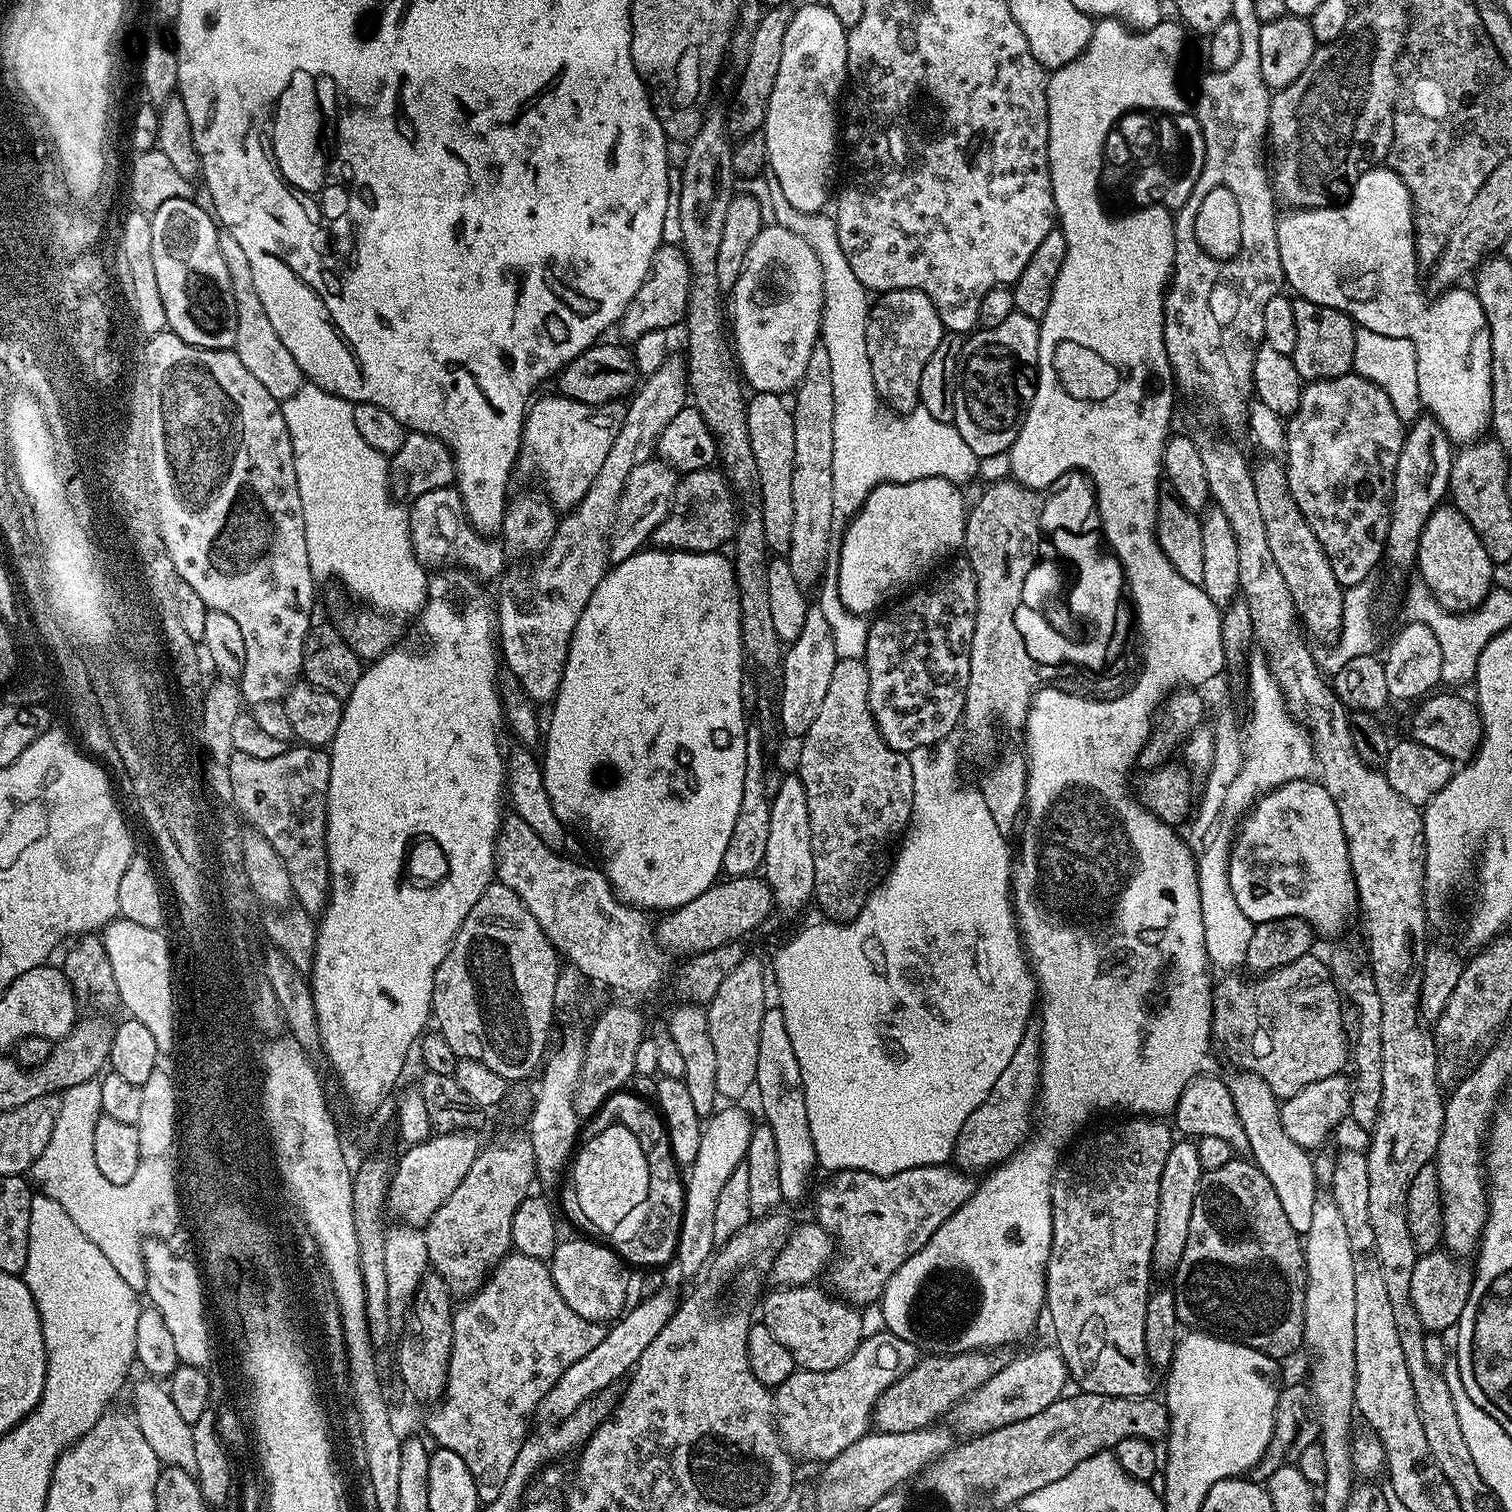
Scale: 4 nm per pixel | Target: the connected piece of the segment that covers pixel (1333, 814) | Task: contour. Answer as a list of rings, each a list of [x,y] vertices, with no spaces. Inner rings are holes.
[[[1315,779],[1291,780],[1289,784],[1284,784],[1280,788],[1261,796],[1251,805],[1250,811],[1242,820],[1238,839],[1232,845],[1232,856],[1229,860],[1229,880],[1238,906],[1242,908],[1246,918],[1252,920],[1255,925],[1266,924],[1271,920],[1285,920],[1293,916],[1299,920],[1305,920],[1321,937],[1336,936],[1347,926],[1352,911],[1356,912],[1358,908],[1356,879],[1352,876],[1352,863],[1348,860],[1348,842],[1344,838],[1342,818],[1338,818],[1338,810],[1334,806],[1330,794],[1324,789],[1323,783],[1317,782]]]

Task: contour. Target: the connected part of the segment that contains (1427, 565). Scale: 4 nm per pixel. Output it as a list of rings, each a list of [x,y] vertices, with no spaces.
[[[1441,506],[1432,512],[1420,539],[1419,568],[1424,575],[1422,583],[1447,612],[1476,611],[1494,587],[1490,554],[1486,554],[1486,546],[1482,546],[1474,526],[1455,506]]]

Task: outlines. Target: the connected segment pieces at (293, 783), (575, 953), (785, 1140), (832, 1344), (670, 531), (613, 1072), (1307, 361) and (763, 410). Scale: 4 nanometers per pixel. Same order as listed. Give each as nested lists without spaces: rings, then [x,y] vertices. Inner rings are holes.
[[[316,746],[289,747],[274,758],[250,758],[236,752],[230,758],[231,803],[248,819],[247,827],[270,842],[290,876],[295,903],[309,914],[323,913],[328,905],[328,847],[326,846],[326,814],[330,786],[331,755]]]
[[[508,814],[500,821],[500,832],[496,835],[496,875],[499,883],[510,886],[514,894],[534,914],[538,926],[552,943],[552,947],[571,967],[589,981],[597,980],[608,988],[617,988],[628,996],[648,996],[664,980],[665,953],[654,939],[653,921],[648,921],[643,911],[623,904],[616,897],[612,884],[599,867],[587,868],[584,864],[575,864],[572,860],[560,856],[557,849],[546,846],[522,818]]]
[[[779,1010],[765,1011],[762,1030],[758,1030],[758,1070],[754,1092],[760,1095],[763,1123],[768,1124],[774,1133],[782,1201],[785,1205],[796,1204],[808,1191],[813,1191],[812,1171],[817,1171],[818,1165],[814,1138],[810,1138],[810,1118],[806,1118],[806,1098],[798,1058],[794,1058],[794,1046],[790,1046],[790,1034],[786,1034],[786,1018]]]
[[[777,1287],[764,1300],[762,1323],[790,1350],[794,1362],[806,1372],[825,1372],[842,1366],[864,1339],[862,1318],[853,1305],[837,1298],[823,1287]]]
[[[710,467],[687,473],[676,485],[668,517],[652,531],[651,543],[657,549],[674,552],[715,552],[723,549],[723,544],[727,540],[728,544],[736,535],[736,501],[737,497],[723,471]]]
[[[616,1004],[608,1008],[592,1024],[584,1045],[584,1061],[580,1084],[576,1087],[576,1114],[581,1118],[593,1116],[601,1104],[614,1092],[621,1091],[624,1084],[633,1079],[634,1057],[638,1046],[646,1039],[644,1020],[636,1008]]]
[[[1299,298],[1292,300],[1292,309],[1294,310],[1294,322],[1298,326],[1298,342],[1291,357],[1301,381],[1336,380],[1339,376],[1349,375],[1356,363],[1356,333],[1358,331],[1352,317],[1333,308],[1318,306],[1314,302]]]
[[[761,392],[755,393],[748,401],[747,401],[747,424],[748,424],[748,432],[750,436],[750,444],[752,446],[752,452],[754,452],[754,458],[756,460],[756,466],[759,472],[759,480],[758,480],[758,497],[760,496],[761,502],[758,502],[761,512],[761,518],[763,519],[764,526],[764,536],[767,549],[778,556],[786,556],[789,552],[790,548],[790,537],[793,534],[794,530],[794,496],[793,496],[793,468],[794,468],[794,451],[795,451],[795,439],[794,439],[794,422],[792,411],[788,406],[784,406],[783,397],[779,393],[772,392]]]

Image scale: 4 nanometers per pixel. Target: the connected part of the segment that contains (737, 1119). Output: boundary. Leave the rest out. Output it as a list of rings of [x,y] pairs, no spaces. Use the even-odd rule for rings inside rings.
[[[724,1106],[707,1117],[700,1129],[698,1158],[690,1165],[684,1186],[684,1217],[680,1227],[680,1241],[676,1247],[674,1265],[684,1276],[701,1275],[700,1267],[707,1265],[717,1247],[714,1242],[714,1209],[722,1185],[734,1174],[739,1164],[744,1163],[744,1155],[750,1146],[750,1134],[754,1127],[740,1106]],[[728,1107],[728,1108],[724,1108]],[[724,1108],[724,1109],[723,1109]],[[700,1272],[700,1273],[699,1273]]]

